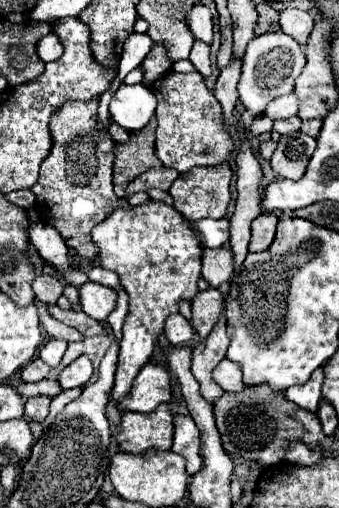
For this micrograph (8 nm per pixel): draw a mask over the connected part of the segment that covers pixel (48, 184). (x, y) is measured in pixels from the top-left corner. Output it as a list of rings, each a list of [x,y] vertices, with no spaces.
[[[98,100],[68,102],[54,114],[50,120],[52,150],[40,166],[38,182],[30,188],[36,196],[40,220],[56,228],[70,250],[90,260],[98,252],[92,244],[92,228],[112,210],[128,206],[128,202],[116,198],[112,190],[114,142],[108,132],[96,128],[96,108]]]

